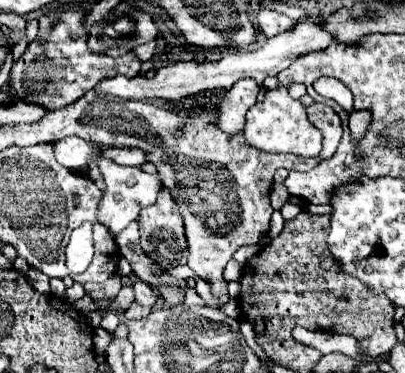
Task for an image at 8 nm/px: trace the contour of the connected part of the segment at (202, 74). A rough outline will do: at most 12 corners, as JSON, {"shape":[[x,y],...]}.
{"shape":[[307,18],[255,52],[173,62],[153,78],[113,76],[95,90],[129,100],[183,100],[263,84],[333,36]]}

